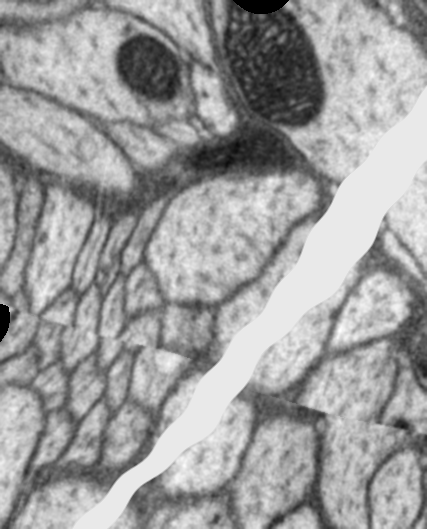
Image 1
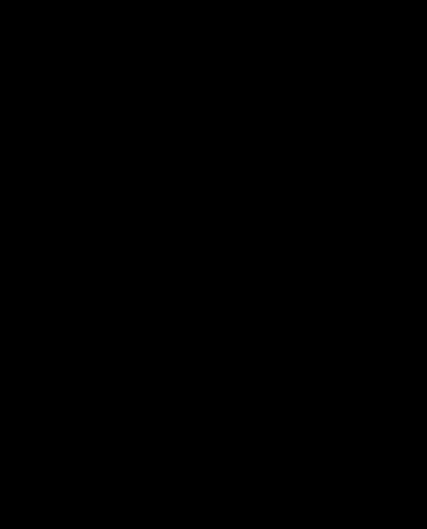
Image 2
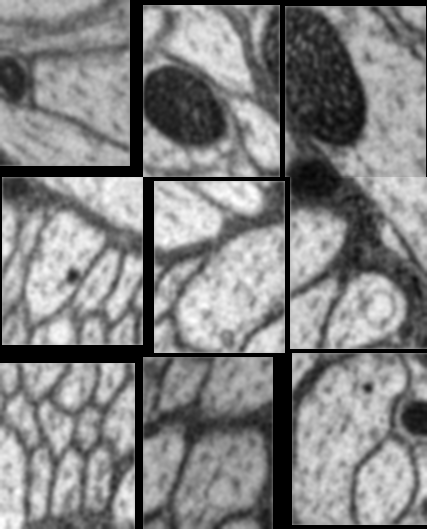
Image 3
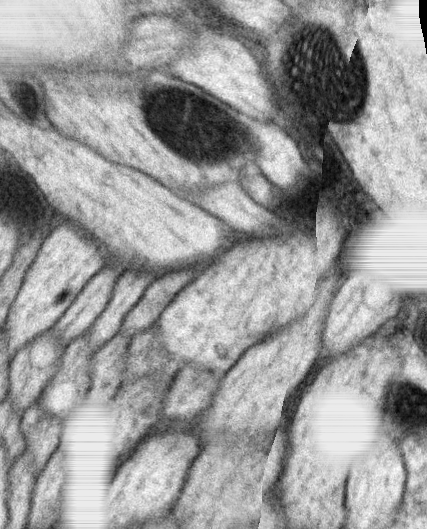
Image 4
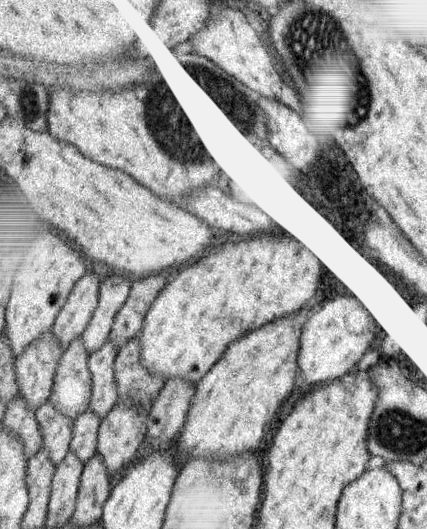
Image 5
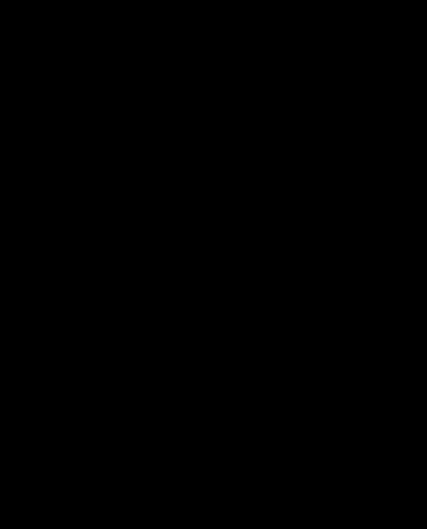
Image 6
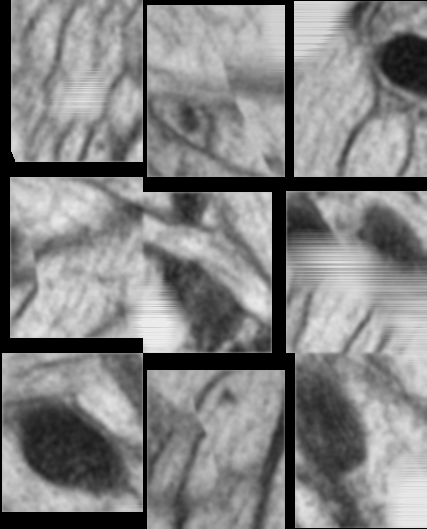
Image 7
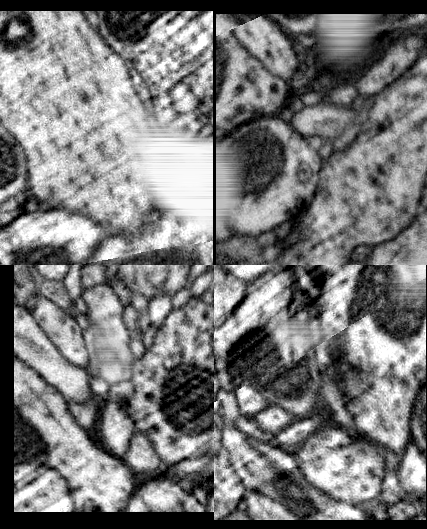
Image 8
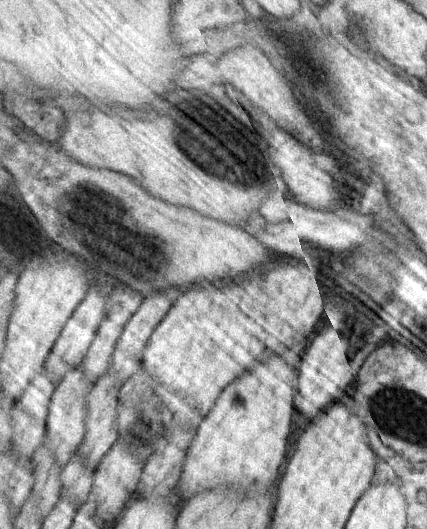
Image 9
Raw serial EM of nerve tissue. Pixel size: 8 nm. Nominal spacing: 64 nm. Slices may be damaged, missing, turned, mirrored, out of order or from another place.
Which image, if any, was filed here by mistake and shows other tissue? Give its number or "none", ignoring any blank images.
8

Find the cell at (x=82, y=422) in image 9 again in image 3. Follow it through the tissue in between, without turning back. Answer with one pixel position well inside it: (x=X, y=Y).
(x=80, y=387)

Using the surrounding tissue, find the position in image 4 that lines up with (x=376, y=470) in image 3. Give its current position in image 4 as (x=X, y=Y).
(x=368, y=461)

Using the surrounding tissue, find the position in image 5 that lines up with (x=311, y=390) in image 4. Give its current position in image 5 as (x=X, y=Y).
(x=293, y=413)

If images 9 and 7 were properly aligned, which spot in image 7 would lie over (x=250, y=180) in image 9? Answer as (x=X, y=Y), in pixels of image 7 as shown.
(x=103, y=486)

